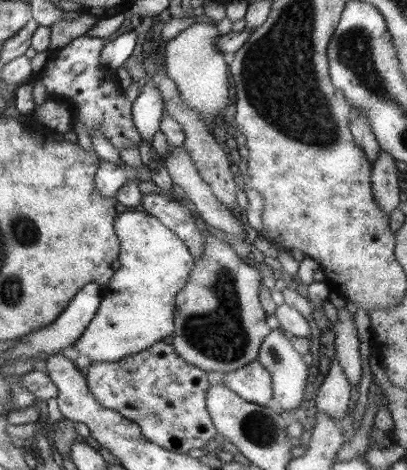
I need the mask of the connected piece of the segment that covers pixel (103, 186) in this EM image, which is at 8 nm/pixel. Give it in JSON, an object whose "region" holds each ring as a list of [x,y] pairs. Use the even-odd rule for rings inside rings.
{"region":[[[98,161],[97,172],[93,176],[93,187],[103,195],[103,197],[113,198],[127,180],[137,180],[135,169],[119,161],[111,163],[109,161]]]}

